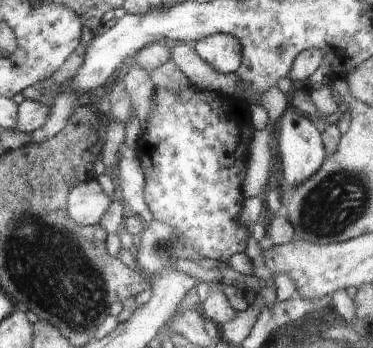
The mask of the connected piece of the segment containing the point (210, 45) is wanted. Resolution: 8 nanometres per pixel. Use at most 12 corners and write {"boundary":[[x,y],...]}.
{"boundary":[[208,36],[193,48],[216,72],[234,74],[242,62],[240,42]]}

